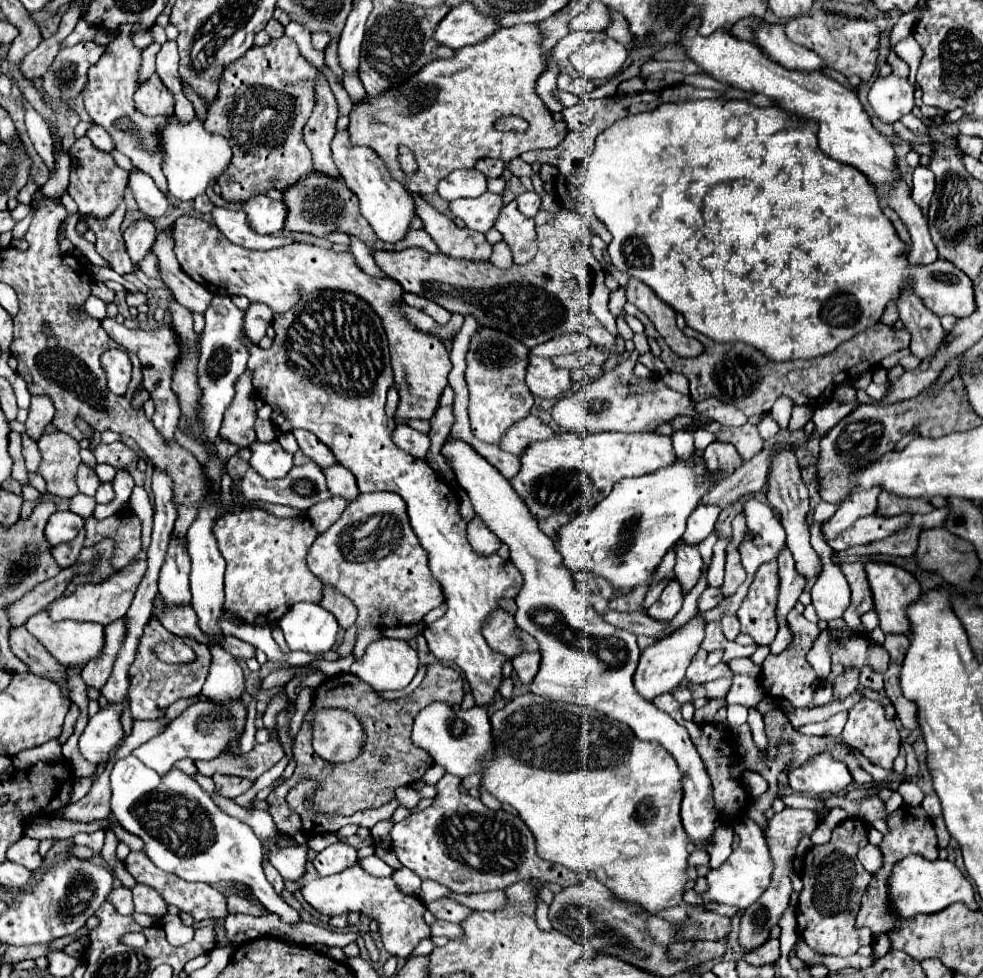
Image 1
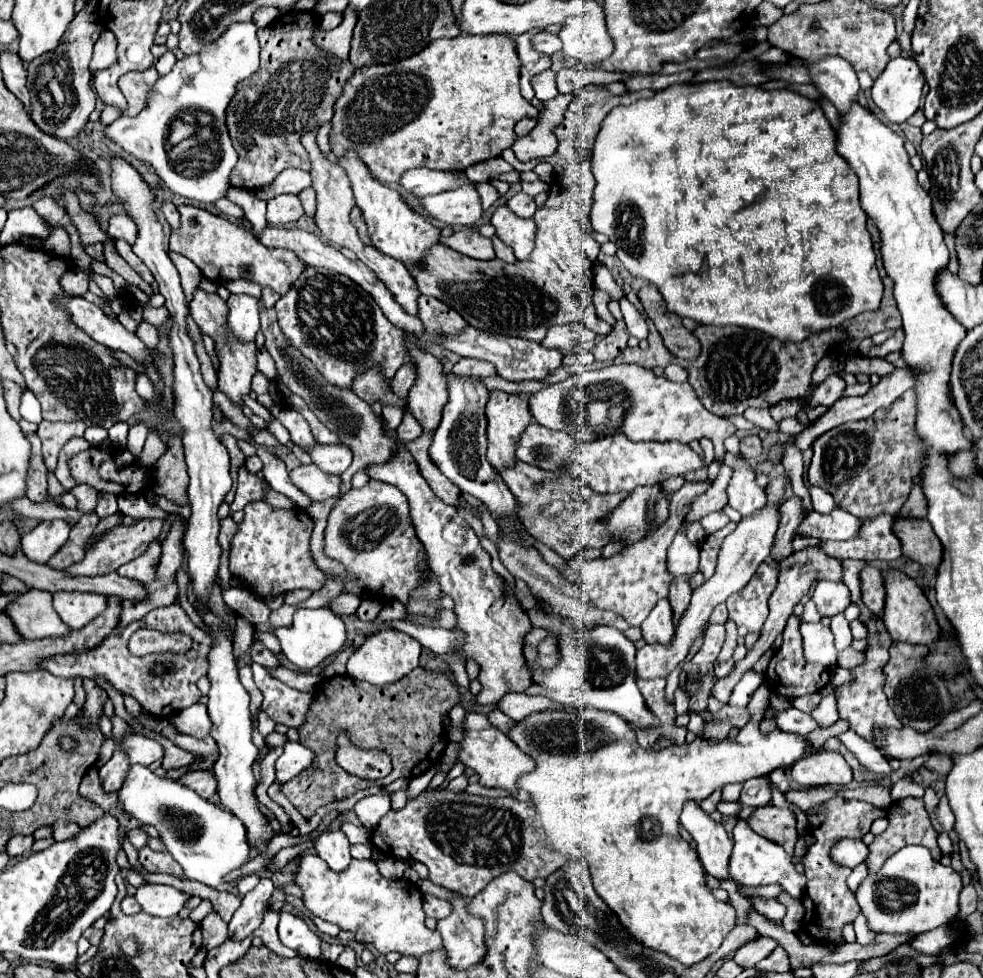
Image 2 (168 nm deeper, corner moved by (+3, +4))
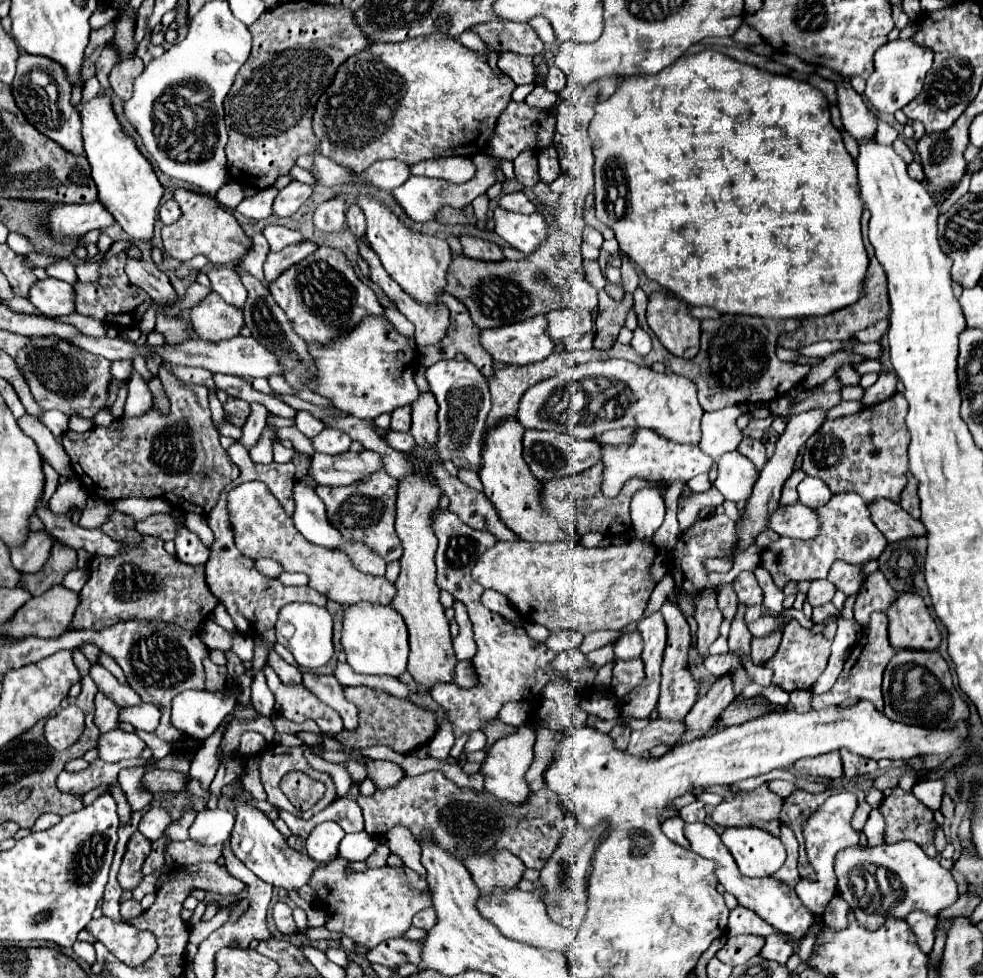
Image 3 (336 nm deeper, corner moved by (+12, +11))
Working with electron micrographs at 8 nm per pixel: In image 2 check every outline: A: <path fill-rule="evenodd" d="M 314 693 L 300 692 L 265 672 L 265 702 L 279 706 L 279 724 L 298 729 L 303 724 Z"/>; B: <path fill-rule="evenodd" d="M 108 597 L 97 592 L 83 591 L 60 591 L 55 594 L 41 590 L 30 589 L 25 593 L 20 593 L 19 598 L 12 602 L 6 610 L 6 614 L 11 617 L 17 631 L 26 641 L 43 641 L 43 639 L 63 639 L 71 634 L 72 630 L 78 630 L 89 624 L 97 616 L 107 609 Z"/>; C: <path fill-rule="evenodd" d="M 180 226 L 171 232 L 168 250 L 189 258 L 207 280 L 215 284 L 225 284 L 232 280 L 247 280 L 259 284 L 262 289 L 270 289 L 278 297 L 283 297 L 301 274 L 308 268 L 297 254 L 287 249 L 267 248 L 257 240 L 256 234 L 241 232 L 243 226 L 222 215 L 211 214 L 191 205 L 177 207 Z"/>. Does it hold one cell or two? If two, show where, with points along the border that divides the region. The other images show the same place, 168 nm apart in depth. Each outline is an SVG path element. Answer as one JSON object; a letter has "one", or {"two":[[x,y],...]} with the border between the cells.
{"A":"one","B":{"two":[[52,595],[51,604],[54,612],[72,629]]},"C":"one"}

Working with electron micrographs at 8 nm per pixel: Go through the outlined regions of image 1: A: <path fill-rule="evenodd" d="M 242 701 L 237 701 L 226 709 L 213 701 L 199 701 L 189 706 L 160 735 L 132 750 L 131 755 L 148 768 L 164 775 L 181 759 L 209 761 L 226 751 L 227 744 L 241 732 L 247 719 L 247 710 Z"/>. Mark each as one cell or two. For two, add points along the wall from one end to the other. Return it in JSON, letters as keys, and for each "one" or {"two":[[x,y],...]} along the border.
{"A":"one"}

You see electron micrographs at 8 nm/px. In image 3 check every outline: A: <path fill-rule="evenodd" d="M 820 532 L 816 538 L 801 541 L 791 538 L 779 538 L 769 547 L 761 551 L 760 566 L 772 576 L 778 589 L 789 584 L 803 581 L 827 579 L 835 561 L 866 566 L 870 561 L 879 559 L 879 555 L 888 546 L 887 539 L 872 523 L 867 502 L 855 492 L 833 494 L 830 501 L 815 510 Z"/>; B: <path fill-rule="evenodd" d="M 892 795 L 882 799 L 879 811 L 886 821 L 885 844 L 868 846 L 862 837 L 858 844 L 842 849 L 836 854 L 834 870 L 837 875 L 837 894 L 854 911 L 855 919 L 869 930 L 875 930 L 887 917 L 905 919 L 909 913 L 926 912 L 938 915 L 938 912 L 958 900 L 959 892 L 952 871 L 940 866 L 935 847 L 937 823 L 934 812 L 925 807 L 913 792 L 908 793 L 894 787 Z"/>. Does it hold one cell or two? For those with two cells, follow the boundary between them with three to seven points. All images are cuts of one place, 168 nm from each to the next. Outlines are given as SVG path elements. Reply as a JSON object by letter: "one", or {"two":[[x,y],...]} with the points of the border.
{"A":"one","B":{"two":[[885,844],[904,839],[913,840],[929,856],[936,858]]}}

